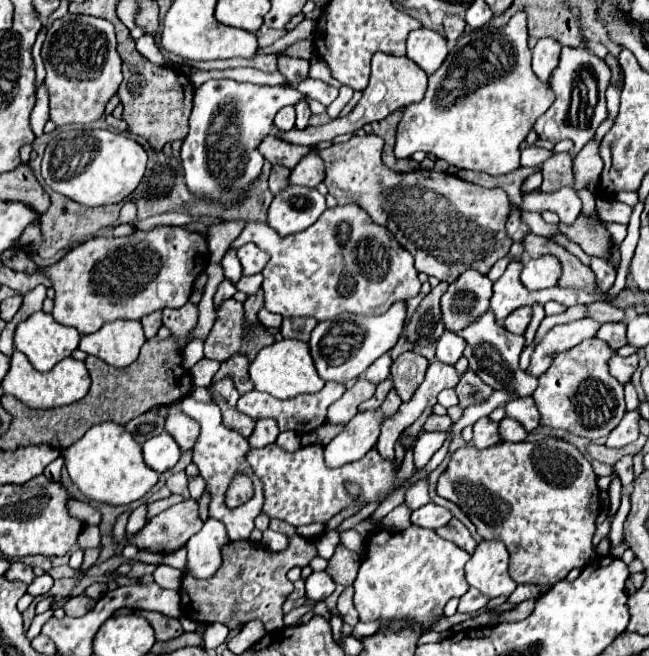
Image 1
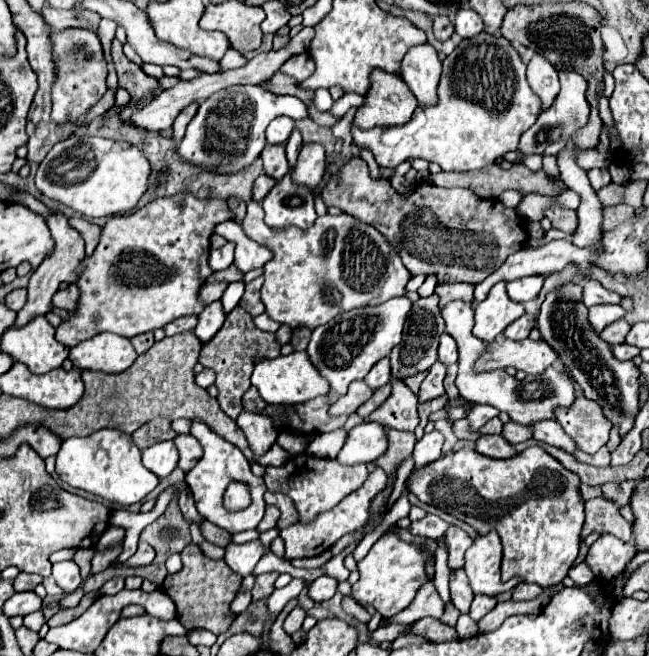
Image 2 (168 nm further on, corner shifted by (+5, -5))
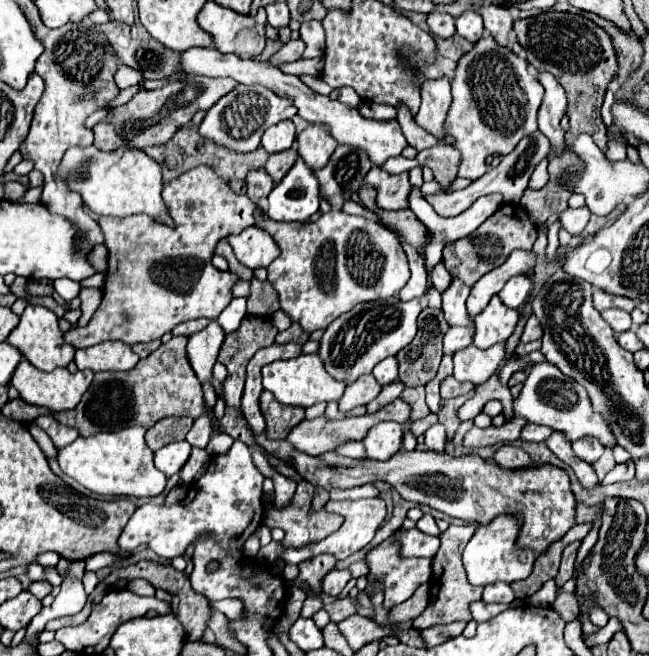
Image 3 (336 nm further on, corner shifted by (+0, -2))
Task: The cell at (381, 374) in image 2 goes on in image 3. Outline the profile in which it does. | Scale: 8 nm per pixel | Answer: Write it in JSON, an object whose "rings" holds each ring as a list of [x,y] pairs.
{"rings":[[[386,357],[386,361],[380,361],[374,367],[374,377],[380,385],[388,385],[398,379],[398,361],[396,357]]]}

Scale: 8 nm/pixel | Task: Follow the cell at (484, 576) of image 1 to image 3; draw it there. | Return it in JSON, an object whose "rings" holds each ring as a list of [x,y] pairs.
{"rings":[[[500,515],[494,519],[494,523],[482,525],[476,529],[476,533],[472,535],[470,543],[464,549],[464,567],[468,573],[468,581],[472,585],[486,587],[486,585],[492,585],[496,581],[514,583],[514,581],[526,579],[532,573],[534,559],[536,559],[534,553],[530,553],[528,549],[516,549],[514,547],[520,523],[522,523],[520,517]]]}

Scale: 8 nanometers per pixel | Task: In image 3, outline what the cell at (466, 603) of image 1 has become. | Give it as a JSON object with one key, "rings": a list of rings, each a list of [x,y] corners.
{"rings":[[[496,583],[496,585],[484,587],[482,601],[484,603],[506,603],[508,605],[514,601],[514,593],[512,593],[508,583]]]}

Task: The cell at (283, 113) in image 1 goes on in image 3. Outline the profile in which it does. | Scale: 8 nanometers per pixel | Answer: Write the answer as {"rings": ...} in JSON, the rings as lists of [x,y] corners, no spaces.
{"rings":[[[286,119],[286,121],[280,121],[280,123],[272,125],[270,129],[266,129],[266,133],[262,135],[262,147],[268,153],[278,153],[278,151],[290,149],[294,139],[296,139],[294,123],[290,119]]]}

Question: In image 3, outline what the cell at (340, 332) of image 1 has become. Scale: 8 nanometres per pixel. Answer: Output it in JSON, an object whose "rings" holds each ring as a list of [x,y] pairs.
{"rings":[[[398,295],[386,299],[386,301],[370,301],[370,303],[358,303],[348,313],[340,315],[336,321],[326,327],[318,355],[326,367],[326,371],[346,385],[354,383],[360,375],[372,373],[374,365],[382,359],[396,355],[400,349],[404,349],[416,333],[416,319],[422,311],[420,301],[400,301]]]}

